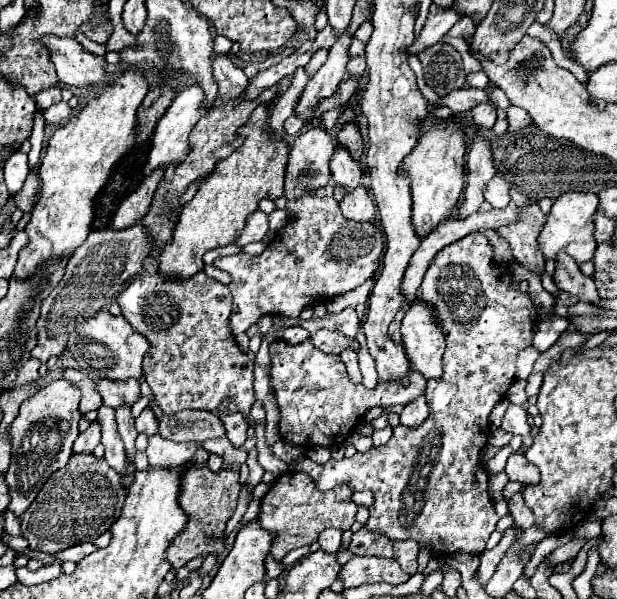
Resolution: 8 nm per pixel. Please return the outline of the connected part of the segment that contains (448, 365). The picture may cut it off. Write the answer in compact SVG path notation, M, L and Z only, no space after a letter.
M480 232L464 236L460 242L442 248L434 256L420 284L418 298L432 306L434 316L446 334L446 352L442 360L444 376L440 380L430 380L424 392L430 406L426 422L418 428L396 426L388 444L370 448L366 454L356 452L352 458L340 462L328 460L326 464L316 464L306 458L300 464L290 466L290 470L310 474L318 490L332 490L336 484L348 484L352 490L370 490L374 494L374 506L370 508L366 528L372 532L396 540L414 538L420 546L428 544L438 554L454 554L460 550L476 550L476 554L482 554L500 518L496 516L494 502L488 494L488 472L478 456L488 442L488 416L492 408L506 398L506 392L514 382L516 356L532 344L538 312L528 292L522 292L518 284L512 284L512 274L494 262L492 246Z

